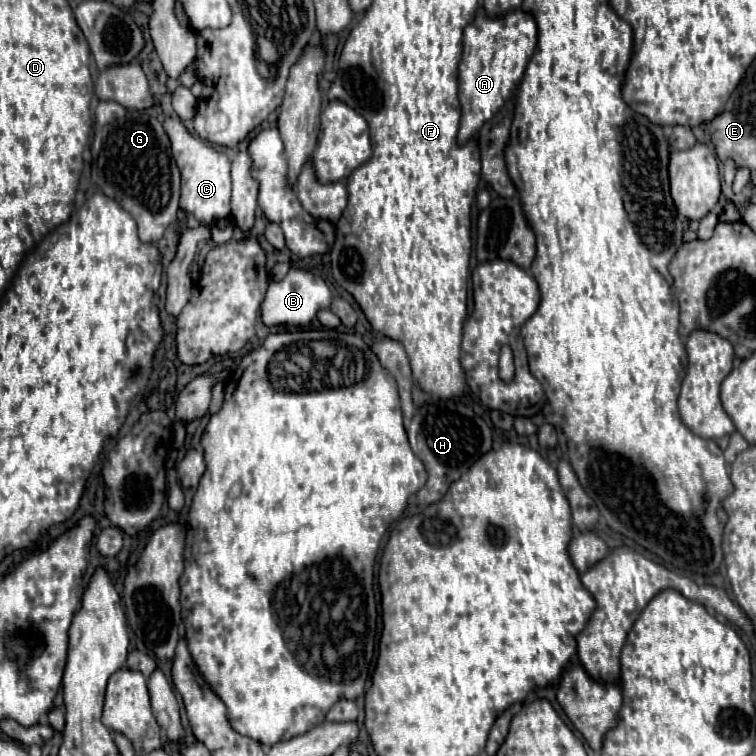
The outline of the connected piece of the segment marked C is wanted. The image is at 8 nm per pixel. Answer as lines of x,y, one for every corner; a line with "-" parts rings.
167,117
163,127
171,139
171,151
181,171
181,209
191,213
201,223
215,223
231,215
231,177
229,177
229,159
211,143
193,137
179,119

